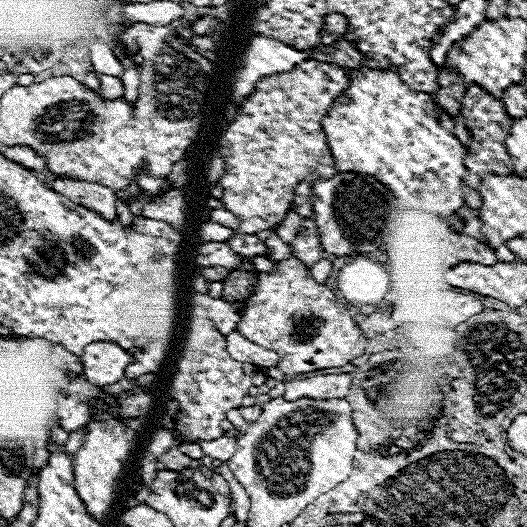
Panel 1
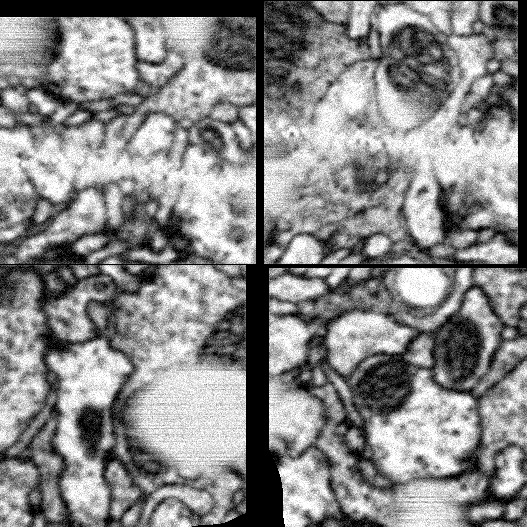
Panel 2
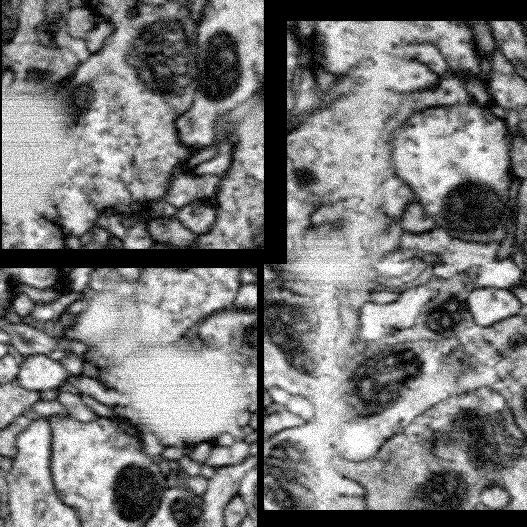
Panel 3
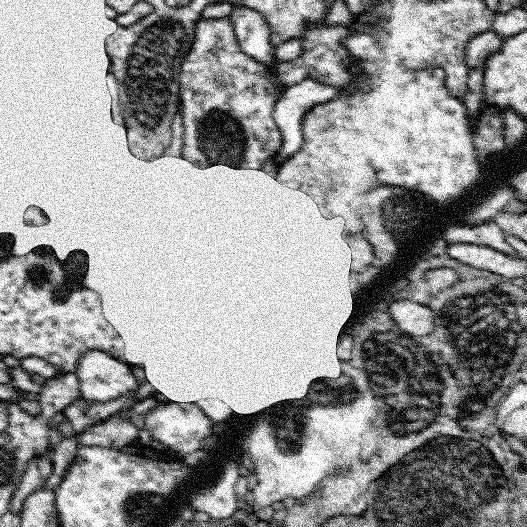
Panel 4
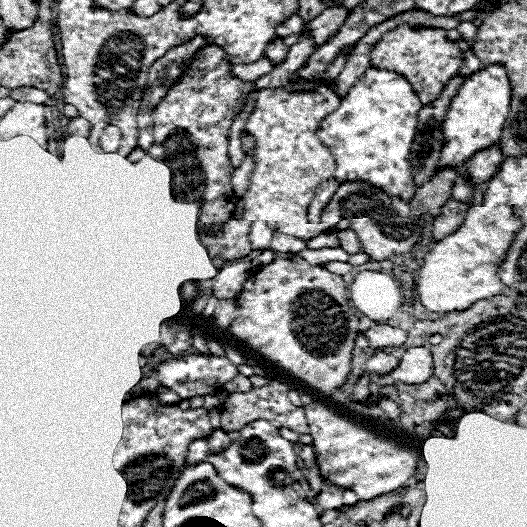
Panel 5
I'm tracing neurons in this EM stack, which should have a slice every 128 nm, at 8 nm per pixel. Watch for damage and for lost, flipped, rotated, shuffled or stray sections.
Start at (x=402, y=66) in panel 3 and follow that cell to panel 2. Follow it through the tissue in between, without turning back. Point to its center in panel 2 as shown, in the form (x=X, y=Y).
(x=509, y=477)

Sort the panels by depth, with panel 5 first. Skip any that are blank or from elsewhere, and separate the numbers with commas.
5, 4, 1, 2, 3

